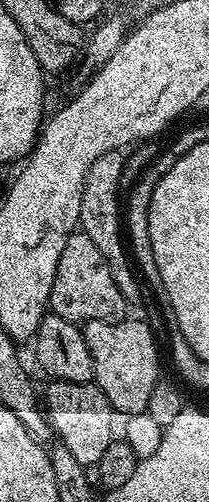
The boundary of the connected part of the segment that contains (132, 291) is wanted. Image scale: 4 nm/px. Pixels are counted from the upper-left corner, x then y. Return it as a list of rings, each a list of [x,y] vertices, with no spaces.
[[[112,150],[92,162],[84,178],[83,195],[80,196],[78,225],[80,231],[88,236],[95,248],[102,252],[111,270],[115,286],[119,288],[119,292],[123,293],[125,302],[133,306],[141,298],[141,288],[129,264],[131,260],[123,231],[123,212],[121,199],[119,200],[119,184],[125,166],[123,155],[121,150]]]

